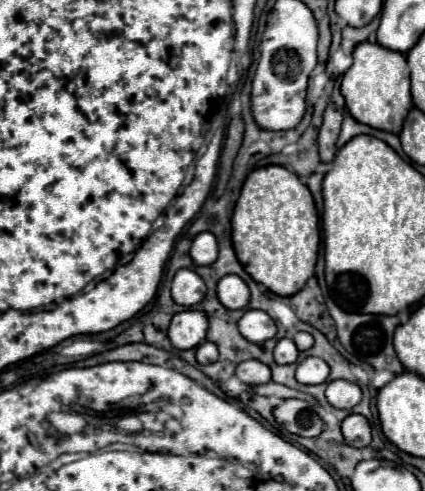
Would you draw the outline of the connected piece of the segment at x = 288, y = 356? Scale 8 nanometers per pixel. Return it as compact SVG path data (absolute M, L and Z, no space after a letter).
M279 339L273 355L275 355L275 361L277 361L279 365L295 363L295 361L299 359L299 349L297 349L297 345L295 345L291 339Z

